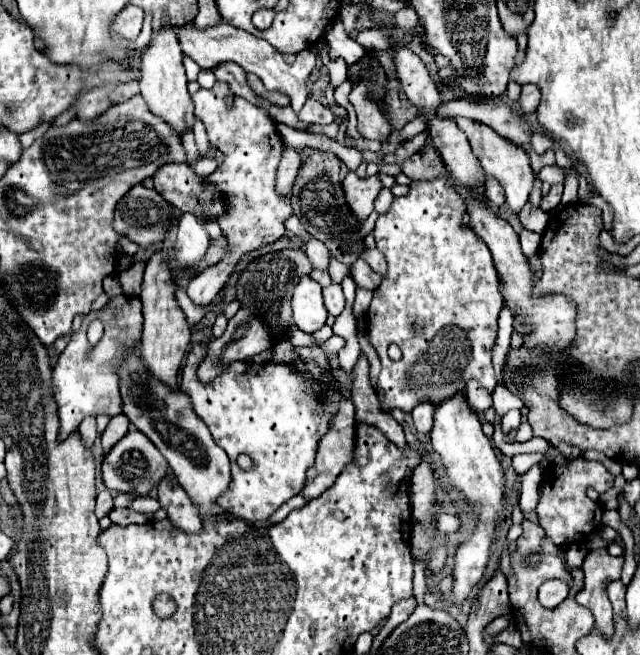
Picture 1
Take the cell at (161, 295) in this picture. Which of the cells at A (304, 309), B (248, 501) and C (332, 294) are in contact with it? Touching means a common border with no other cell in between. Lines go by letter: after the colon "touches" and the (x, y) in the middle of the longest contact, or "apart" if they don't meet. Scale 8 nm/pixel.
A: apart
B: touches (188, 351)
C: apart

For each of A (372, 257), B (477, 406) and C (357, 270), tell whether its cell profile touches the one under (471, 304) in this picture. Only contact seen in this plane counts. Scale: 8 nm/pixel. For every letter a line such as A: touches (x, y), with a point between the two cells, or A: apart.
A: touches (385, 259)
B: touches (478, 383)
C: touches (378, 284)

